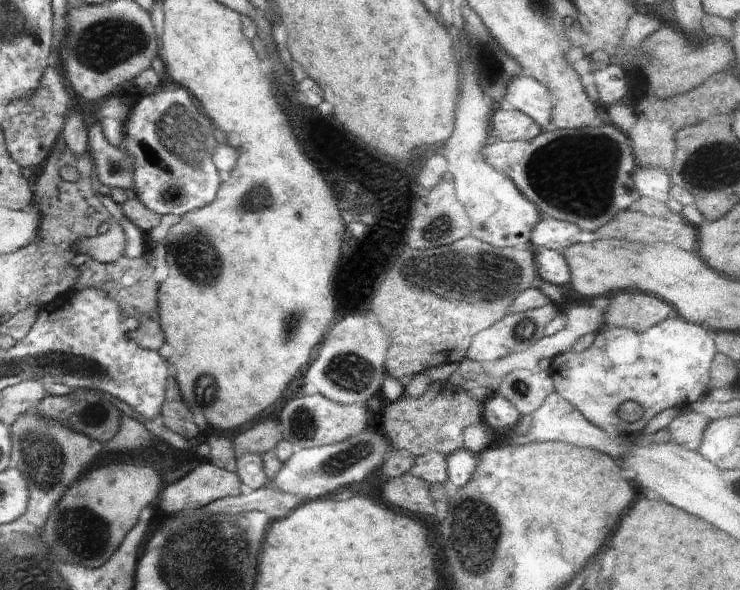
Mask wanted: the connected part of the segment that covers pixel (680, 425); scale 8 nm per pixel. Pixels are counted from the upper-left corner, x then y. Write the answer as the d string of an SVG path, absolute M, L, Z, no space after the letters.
M686 412L668 424L668 432L674 442L686 446L688 450L698 450L702 444L702 428L706 430L708 418L698 412Z

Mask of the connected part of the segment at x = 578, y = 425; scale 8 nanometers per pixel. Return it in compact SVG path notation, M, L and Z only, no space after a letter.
M556 392L548 396L548 400L544 402L542 408L538 408L532 416L532 428L528 430L528 440L558 440L558 442L568 442L568 444L576 444L576 446L586 446L586 448L596 448L602 450L606 454L616 454L620 456L624 452L624 448L628 446L628 442L620 436L610 436L602 430L598 430L596 426L592 426L570 402L566 402L564 398L560 398Z

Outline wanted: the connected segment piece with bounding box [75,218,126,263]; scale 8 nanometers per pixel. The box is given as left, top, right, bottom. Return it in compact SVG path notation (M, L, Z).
M111 218L111 221L112 226L105 234L77 241L75 249L77 254L87 254L101 263L113 263L118 258L125 256L126 237L124 237L124 231L115 218Z

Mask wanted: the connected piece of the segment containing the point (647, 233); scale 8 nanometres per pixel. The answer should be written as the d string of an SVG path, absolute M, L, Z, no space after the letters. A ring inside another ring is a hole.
M628 210L620 211L610 224L596 230L596 238L636 240L642 244L672 242L684 250L698 254L698 229L690 222L673 217L650 218L648 215Z

